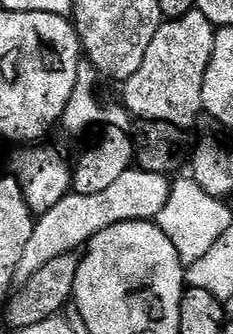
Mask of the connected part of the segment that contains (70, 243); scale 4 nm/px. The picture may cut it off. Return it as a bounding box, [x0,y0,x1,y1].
[18,167,173,279]

